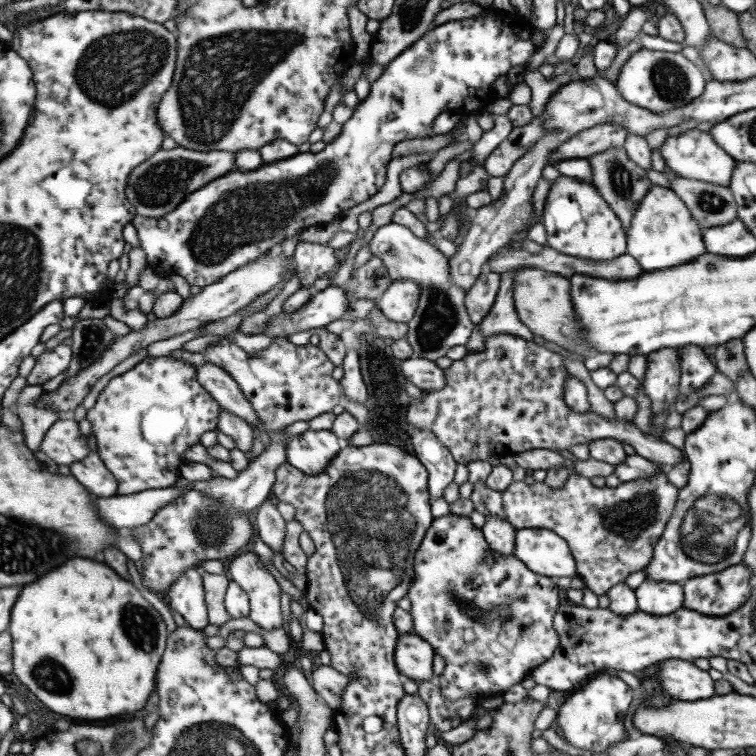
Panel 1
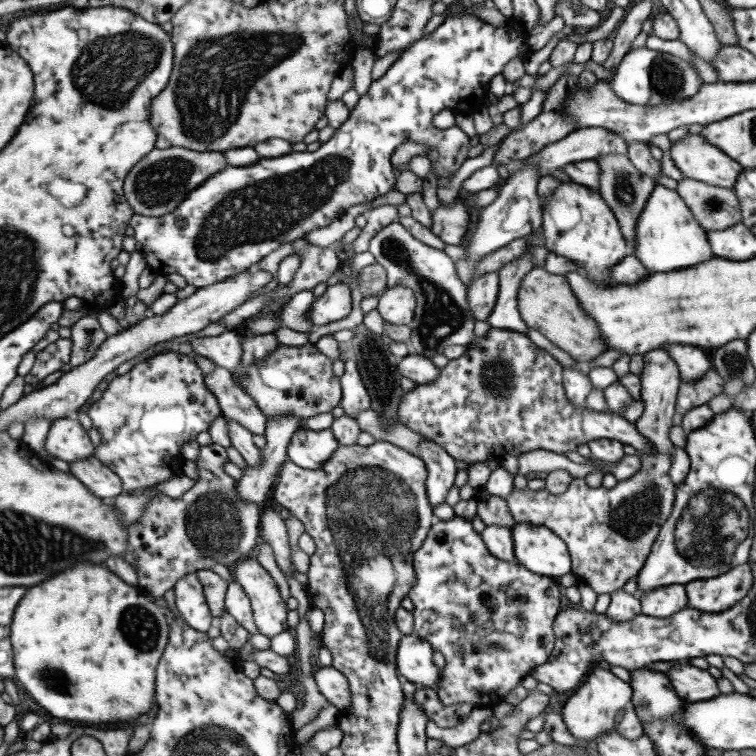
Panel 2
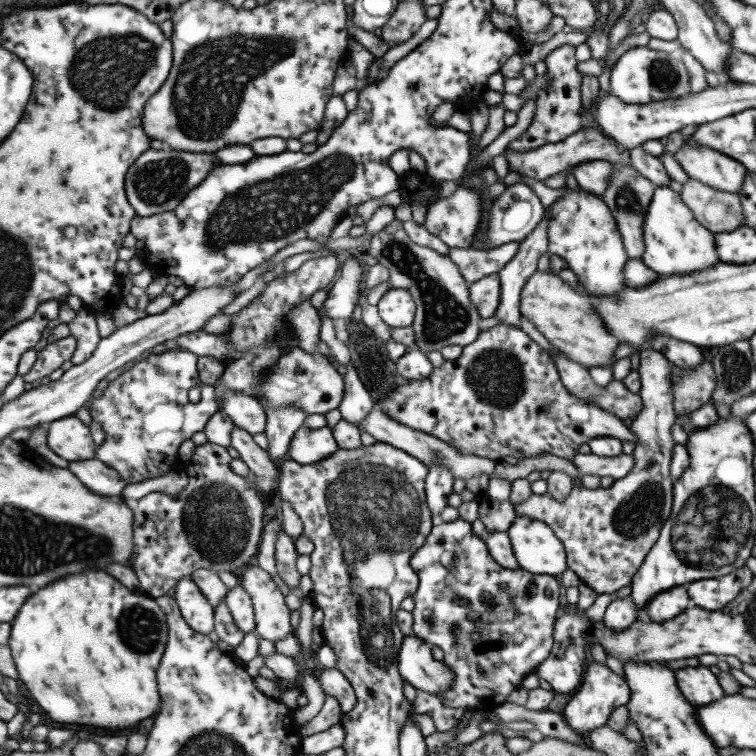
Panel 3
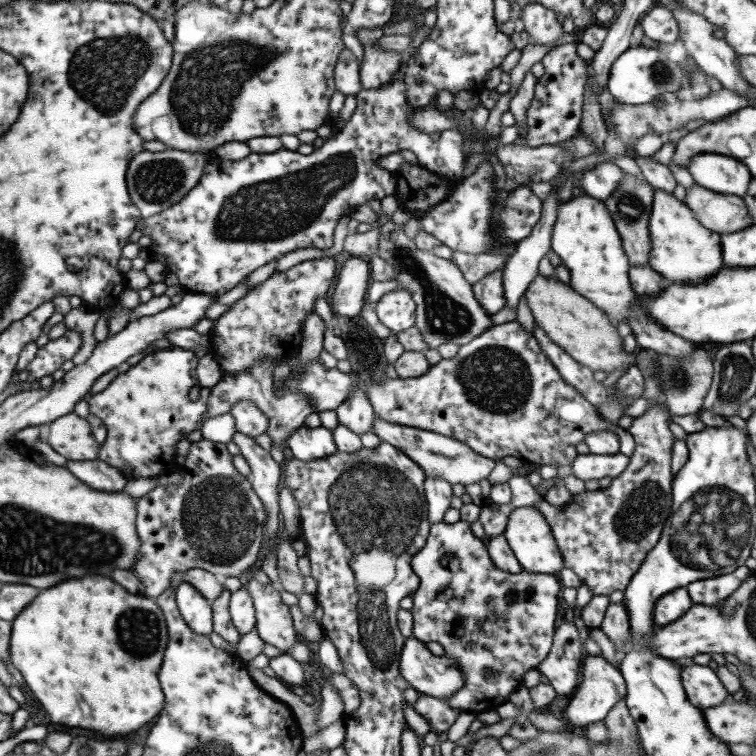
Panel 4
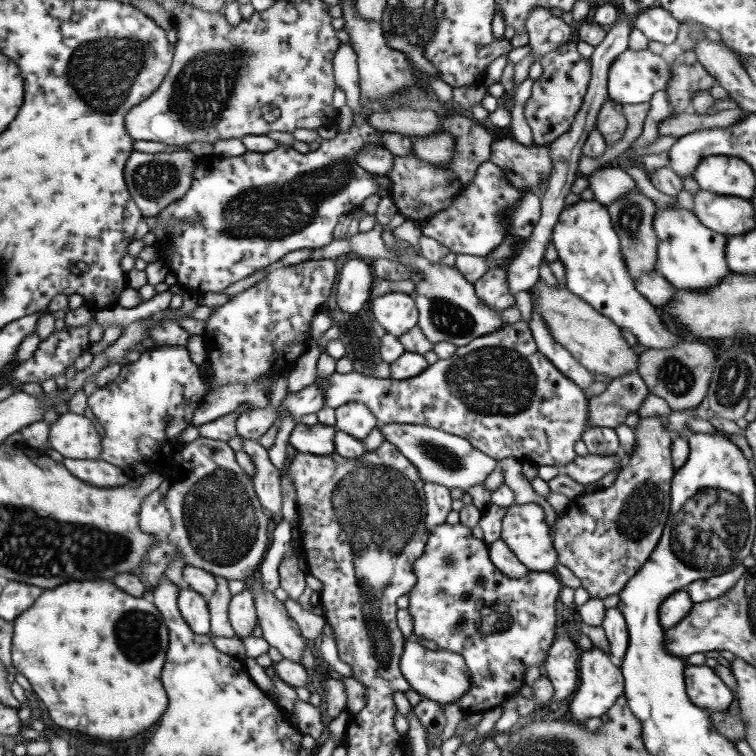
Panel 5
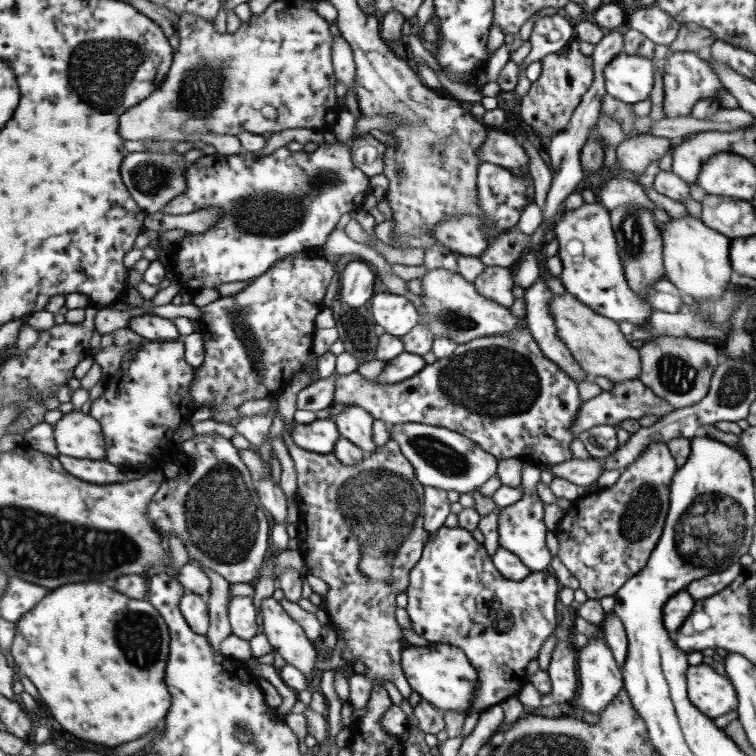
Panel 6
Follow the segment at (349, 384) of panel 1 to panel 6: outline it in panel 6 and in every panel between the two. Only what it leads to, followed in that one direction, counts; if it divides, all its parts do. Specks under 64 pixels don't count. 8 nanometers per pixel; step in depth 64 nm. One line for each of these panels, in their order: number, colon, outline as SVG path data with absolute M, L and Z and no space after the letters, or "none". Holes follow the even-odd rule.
2: M347 356L347 360L345 360L345 372L341 376L341 382L343 382L341 408L349 418L355 420L359 412L371 408L371 394L367 392L367 386L363 384L359 364L351 356Z
3: M351 362L345 368L347 368L347 372L343 374L345 396L343 396L343 404L341 404L339 412L341 412L343 420L347 420L359 428L375 406L373 406L371 392L367 392L367 388L363 386L363 382L359 380L359 374L351 366Z
4: M355 386L351 390L351 396L337 408L337 422L343 424L347 430L351 430L357 436L371 432L375 424L375 412L363 388Z
5: M351 402L335 410L335 430L347 432L365 444L365 438L377 428L379 420L361 402Z
6: M347 406L347 410L333 416L333 420L339 428L339 434L345 436L355 446L359 446L363 450L363 456L371 456L377 450L373 442L375 418L367 410L359 406Z

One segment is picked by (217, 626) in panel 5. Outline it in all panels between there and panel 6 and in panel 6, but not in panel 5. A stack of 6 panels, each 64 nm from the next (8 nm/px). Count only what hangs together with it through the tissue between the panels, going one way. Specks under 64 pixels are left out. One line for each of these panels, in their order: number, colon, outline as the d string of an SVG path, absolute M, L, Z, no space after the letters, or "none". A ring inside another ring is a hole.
6: M203 566L203 572L213 582L211 596L207 600L209 608L211 608L211 630L207 632L207 640L211 642L211 648L215 650L215 654L221 654L223 640L233 636L233 624L229 618L229 604L231 604L229 586L231 584L213 568Z

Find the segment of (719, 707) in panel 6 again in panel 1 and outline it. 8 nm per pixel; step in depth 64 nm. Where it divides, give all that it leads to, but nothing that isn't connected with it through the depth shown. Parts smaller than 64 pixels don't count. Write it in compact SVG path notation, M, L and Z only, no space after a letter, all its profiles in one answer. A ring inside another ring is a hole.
M663 660L661 668L653 678L659 680L671 700L705 700L715 696L715 682L707 672L693 666L687 660Z

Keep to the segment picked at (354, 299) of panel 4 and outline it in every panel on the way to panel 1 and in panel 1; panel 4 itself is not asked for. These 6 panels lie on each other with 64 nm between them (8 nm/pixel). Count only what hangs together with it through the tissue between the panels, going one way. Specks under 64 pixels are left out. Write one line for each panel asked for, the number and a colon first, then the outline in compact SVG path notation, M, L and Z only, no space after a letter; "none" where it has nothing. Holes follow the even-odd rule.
1: M327 286L323 292L313 292L311 300L293 314L281 312L271 320L267 332L273 338L283 338L285 334L305 332L313 328L325 328L329 322L339 320L347 312L345 290L337 286Z
2: M337 280L337 282L329 284L327 292L313 302L313 306L309 310L309 318L311 318L313 326L329 324L329 322L343 320L349 312L351 312L349 286Z
3: M347 256L343 262L343 268L339 270L339 280L335 280L335 284L329 286L329 294L327 294L327 300L323 302L321 312L325 312L331 320L333 318L349 320L359 300L361 274L365 274L363 262L357 262L355 258Z

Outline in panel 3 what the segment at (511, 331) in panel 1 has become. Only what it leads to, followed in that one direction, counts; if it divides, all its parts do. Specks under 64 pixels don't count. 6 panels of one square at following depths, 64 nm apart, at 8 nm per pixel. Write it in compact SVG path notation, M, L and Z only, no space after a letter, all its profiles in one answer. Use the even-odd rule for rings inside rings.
M545 210L543 220L533 228L527 238L519 242L517 254L497 272L499 284L501 284L501 296L495 316L501 320L503 326L517 326L525 328L519 318L519 296L527 280L537 272L537 258L547 252L547 228L549 228L551 216L549 210Z

